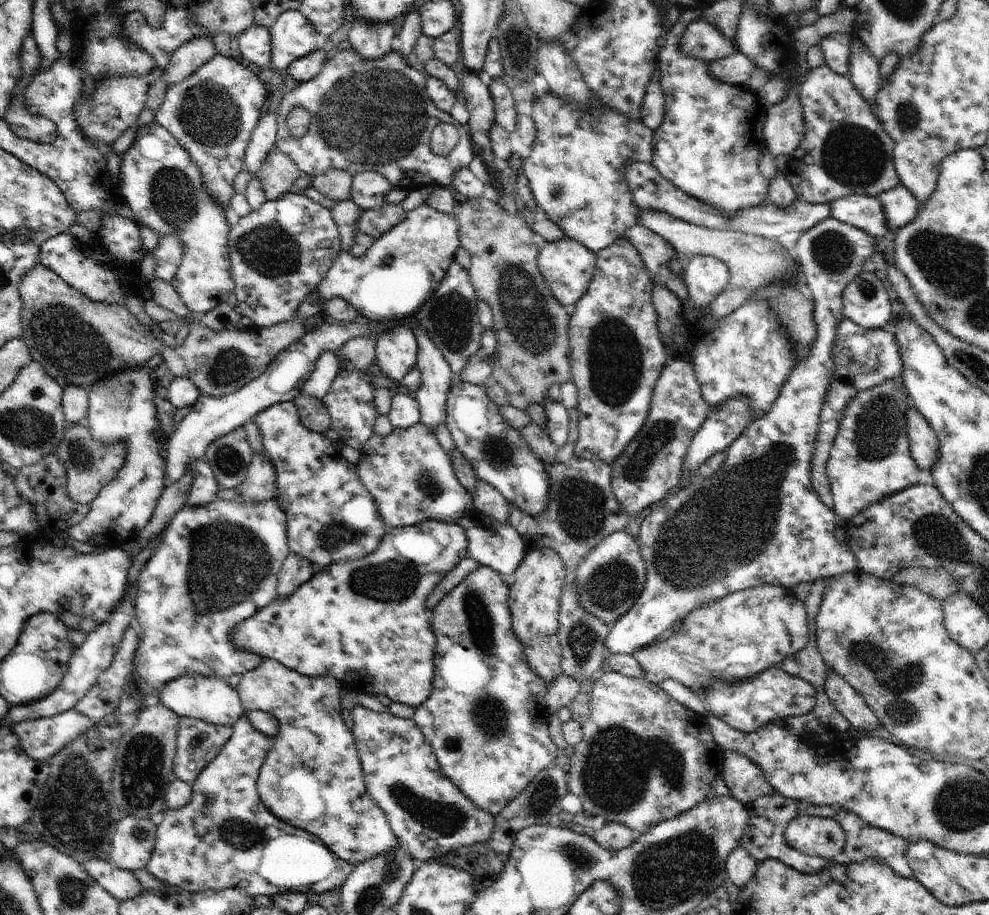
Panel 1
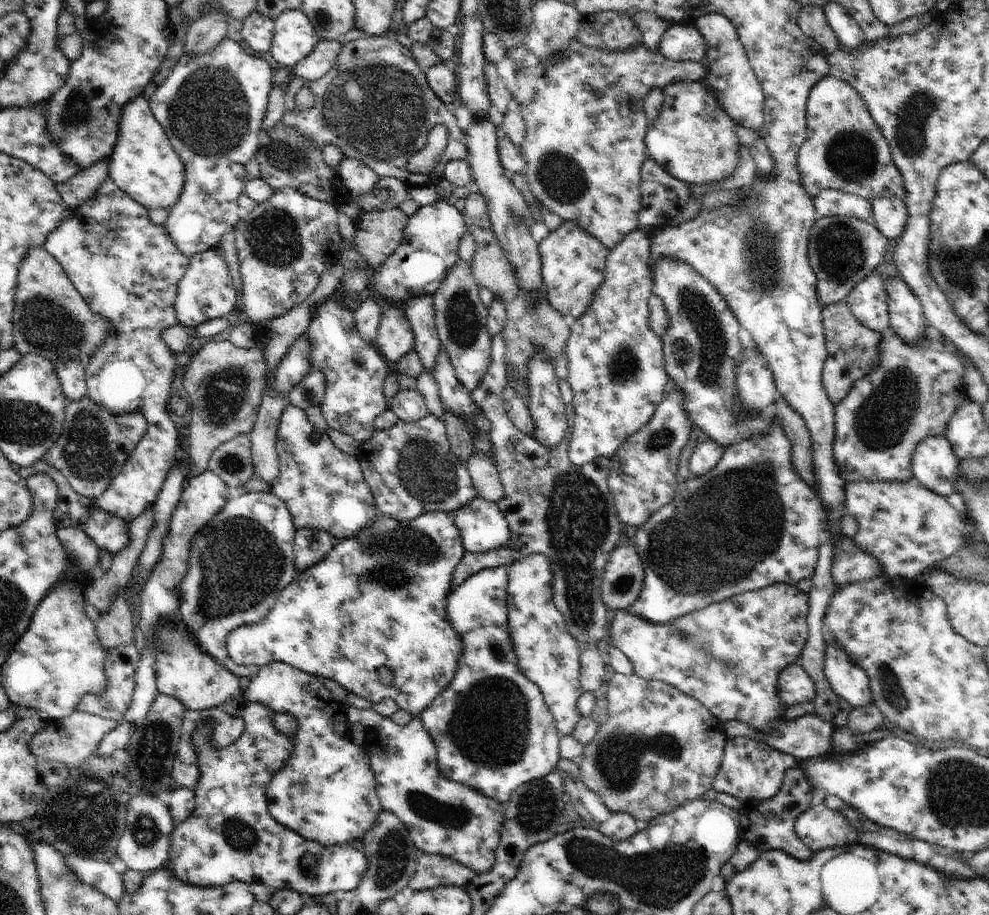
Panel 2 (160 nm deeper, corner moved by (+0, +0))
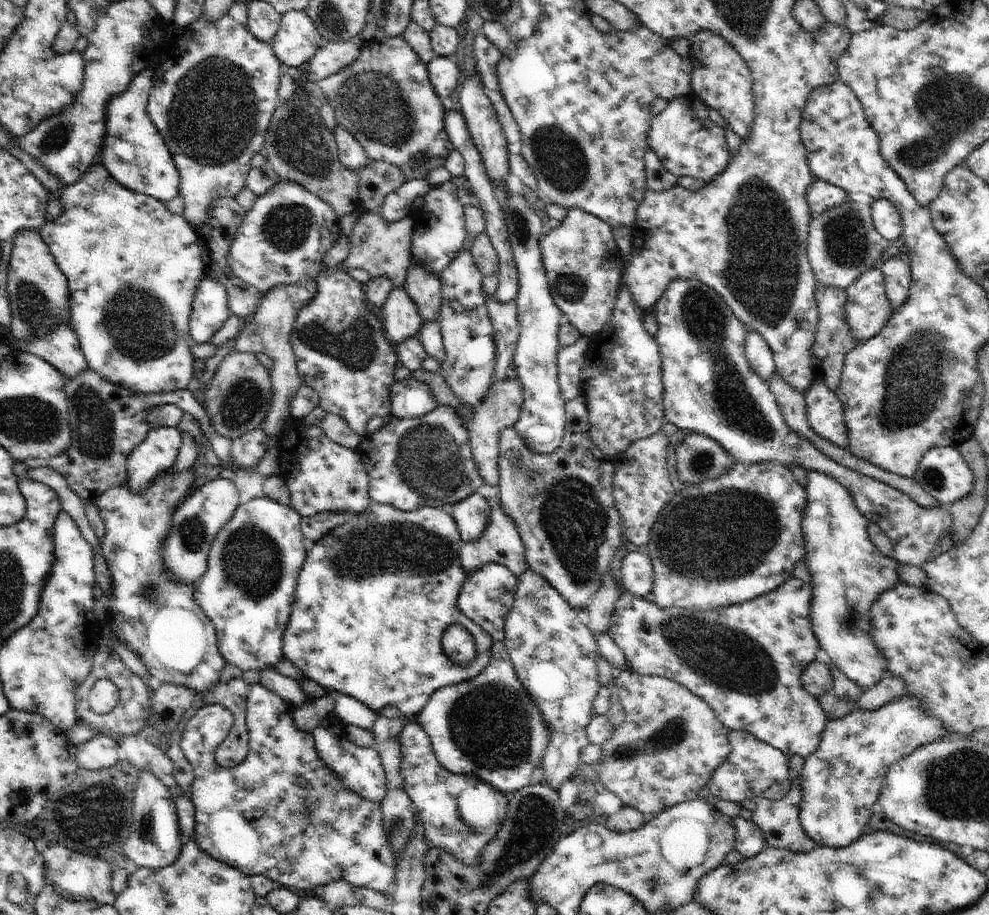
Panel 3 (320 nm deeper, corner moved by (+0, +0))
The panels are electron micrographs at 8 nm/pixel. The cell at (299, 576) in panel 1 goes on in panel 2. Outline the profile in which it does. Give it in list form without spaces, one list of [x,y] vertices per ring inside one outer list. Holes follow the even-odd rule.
[[[300,527],[295,532],[293,553],[297,572],[320,562],[333,549],[335,538],[325,530]]]

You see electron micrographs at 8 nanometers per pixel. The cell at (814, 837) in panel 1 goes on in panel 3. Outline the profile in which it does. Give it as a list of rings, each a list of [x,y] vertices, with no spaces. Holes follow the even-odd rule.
[[[910,694],[890,700],[888,704],[880,706],[878,710],[872,710],[872,712],[858,710],[840,720],[828,720],[828,724],[822,732],[822,742],[816,748],[816,752],[805,759],[800,778],[802,804],[799,820],[806,836],[810,836],[817,846],[833,848],[844,848],[856,842],[860,836],[865,834],[864,828],[868,826],[870,818],[874,816],[872,806],[880,798],[880,786],[882,786],[882,780],[884,780],[888,768],[894,762],[902,760],[902,756],[908,756],[910,752],[914,752],[916,748],[924,746],[924,744],[939,742],[938,738],[942,738],[942,736],[953,737],[948,735],[948,730],[944,728],[944,724],[938,718],[928,716],[928,708],[924,704],[916,696],[910,696]]]

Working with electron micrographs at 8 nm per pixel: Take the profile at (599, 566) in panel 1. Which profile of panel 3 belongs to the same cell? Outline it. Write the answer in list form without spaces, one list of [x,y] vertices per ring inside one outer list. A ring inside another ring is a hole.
[[[641,551],[630,552],[622,561],[620,581],[624,592],[647,598],[654,585],[654,570],[650,558]]]

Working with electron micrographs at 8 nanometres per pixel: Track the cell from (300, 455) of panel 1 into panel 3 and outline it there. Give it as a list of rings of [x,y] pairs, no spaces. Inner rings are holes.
[[[291,418],[276,444],[281,447],[279,475],[284,478],[292,508],[300,517],[334,511],[353,516],[370,506],[368,474],[355,450],[336,444],[318,426],[304,426]]]

